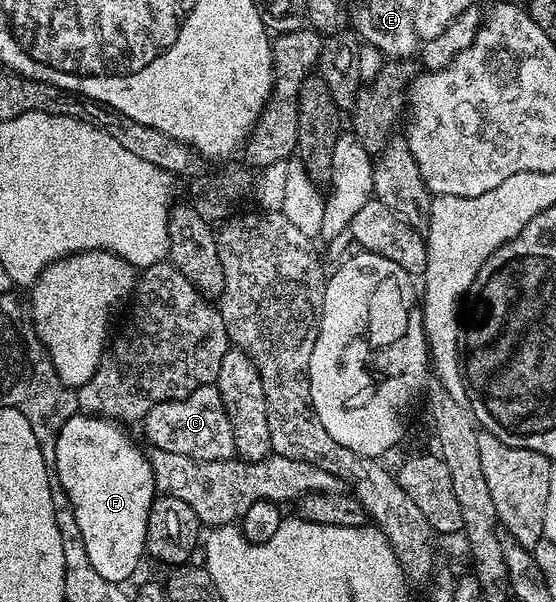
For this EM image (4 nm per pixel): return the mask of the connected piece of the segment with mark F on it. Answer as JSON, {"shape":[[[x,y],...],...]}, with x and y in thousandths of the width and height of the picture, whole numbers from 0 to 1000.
{"shape":[[[140,688],[121,694],[99,734],[99,781],[128,834],[128,847],[135,847],[135,867],[142,867],[142,887],[149,887],[149,907],[156,907],[164,940],[171,940],[171,947],[182,958],[192,960],[192,967],[223,972],[225,963],[245,953],[254,924],[263,922],[264,860],[284,814],[275,792],[275,771],[263,746],[254,746],[218,711],[223,709],[216,703],[189,698],[182,691]]]}

